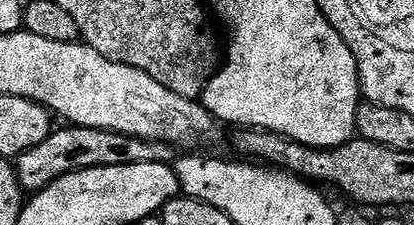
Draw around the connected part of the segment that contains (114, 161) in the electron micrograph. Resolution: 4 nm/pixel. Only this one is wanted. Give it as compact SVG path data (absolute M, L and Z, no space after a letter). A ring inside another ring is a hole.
M58 126L48 138L44 138L44 142L40 142L40 146L32 146L32 150L16 157L16 171L23 189L33 194L44 191L52 182L80 170L133 164L173 165L175 159L175 145L161 144L159 140L141 140L135 136L99 128Z

